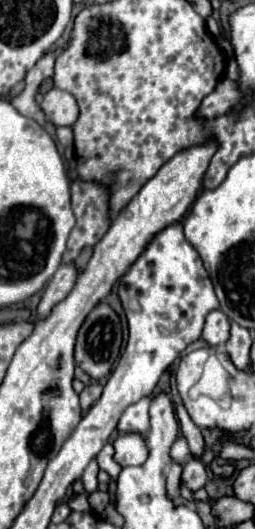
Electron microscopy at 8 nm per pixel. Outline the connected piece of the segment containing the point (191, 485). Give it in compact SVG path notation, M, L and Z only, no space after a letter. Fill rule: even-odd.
M189 458L189 460L185 462L185 466L183 466L181 482L183 482L191 492L203 488L205 482L207 482L207 470L205 470L205 466L203 466L199 460Z

